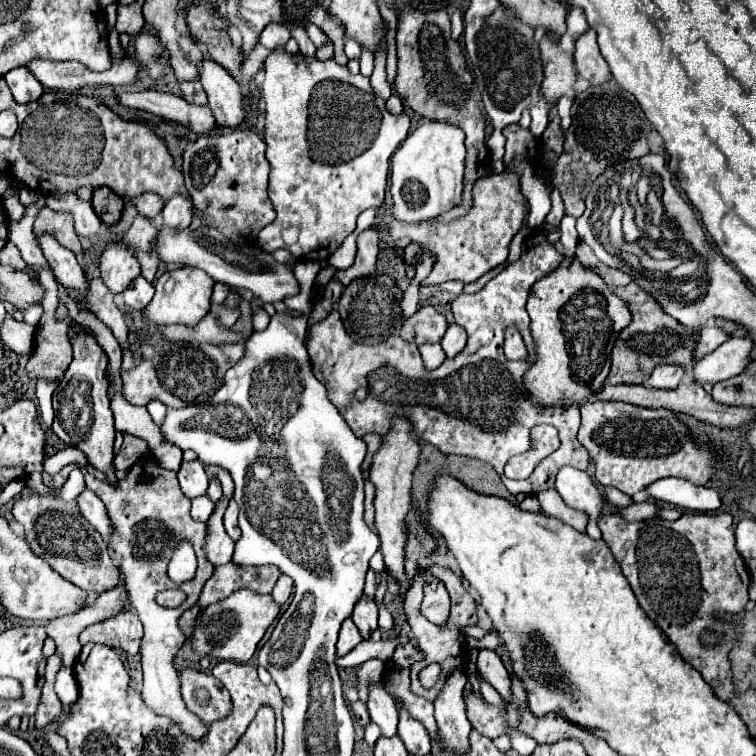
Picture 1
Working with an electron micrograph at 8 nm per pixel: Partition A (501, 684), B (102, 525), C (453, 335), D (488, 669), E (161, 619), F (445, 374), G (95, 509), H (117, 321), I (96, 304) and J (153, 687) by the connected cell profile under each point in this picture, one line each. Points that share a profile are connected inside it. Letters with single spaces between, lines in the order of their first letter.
A D
B G
C
E J
F
H I

